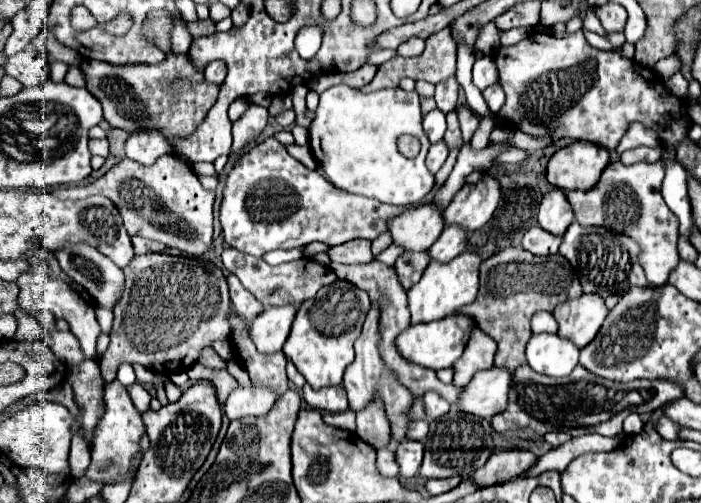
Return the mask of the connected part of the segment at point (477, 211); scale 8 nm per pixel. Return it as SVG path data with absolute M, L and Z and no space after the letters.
M484 174L476 184L464 184L456 192L444 210L444 220L446 224L458 222L468 232L474 232L492 218L500 198L500 182L492 174Z

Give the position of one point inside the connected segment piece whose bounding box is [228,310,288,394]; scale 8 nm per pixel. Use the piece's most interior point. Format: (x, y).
(270, 369)

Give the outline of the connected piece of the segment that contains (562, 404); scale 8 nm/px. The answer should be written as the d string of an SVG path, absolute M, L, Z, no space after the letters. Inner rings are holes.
M524 364L514 372L508 410L492 418L492 428L496 428L500 434L530 428L538 438L542 438L546 432L566 432L570 436L596 432L600 436L616 436L622 432L622 422L630 412L654 412L656 408L664 406L664 402L676 398L684 398L684 386L674 380L634 380L622 384L600 378L588 372L582 364L578 364L570 376L552 378L536 374L534 370L530 370L528 364ZM632 390L640 394L642 402L638 406L622 408L622 396Z

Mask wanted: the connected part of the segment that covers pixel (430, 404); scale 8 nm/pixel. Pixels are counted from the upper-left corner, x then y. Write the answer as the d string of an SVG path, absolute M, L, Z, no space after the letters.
M426 392L424 394L424 406L426 406L426 414L430 420L440 418L444 412L450 410L450 404L436 392Z

